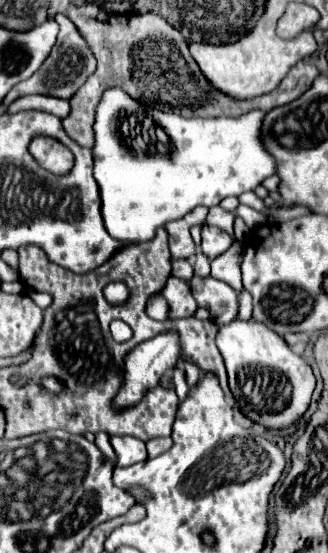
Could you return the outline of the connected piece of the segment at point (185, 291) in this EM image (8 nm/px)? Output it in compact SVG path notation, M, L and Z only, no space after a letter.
M170 276L166 288L162 290L162 296L168 300L168 306L170 306L170 314L168 316L170 318L188 318L198 308L196 300L192 296L190 284L186 280Z

